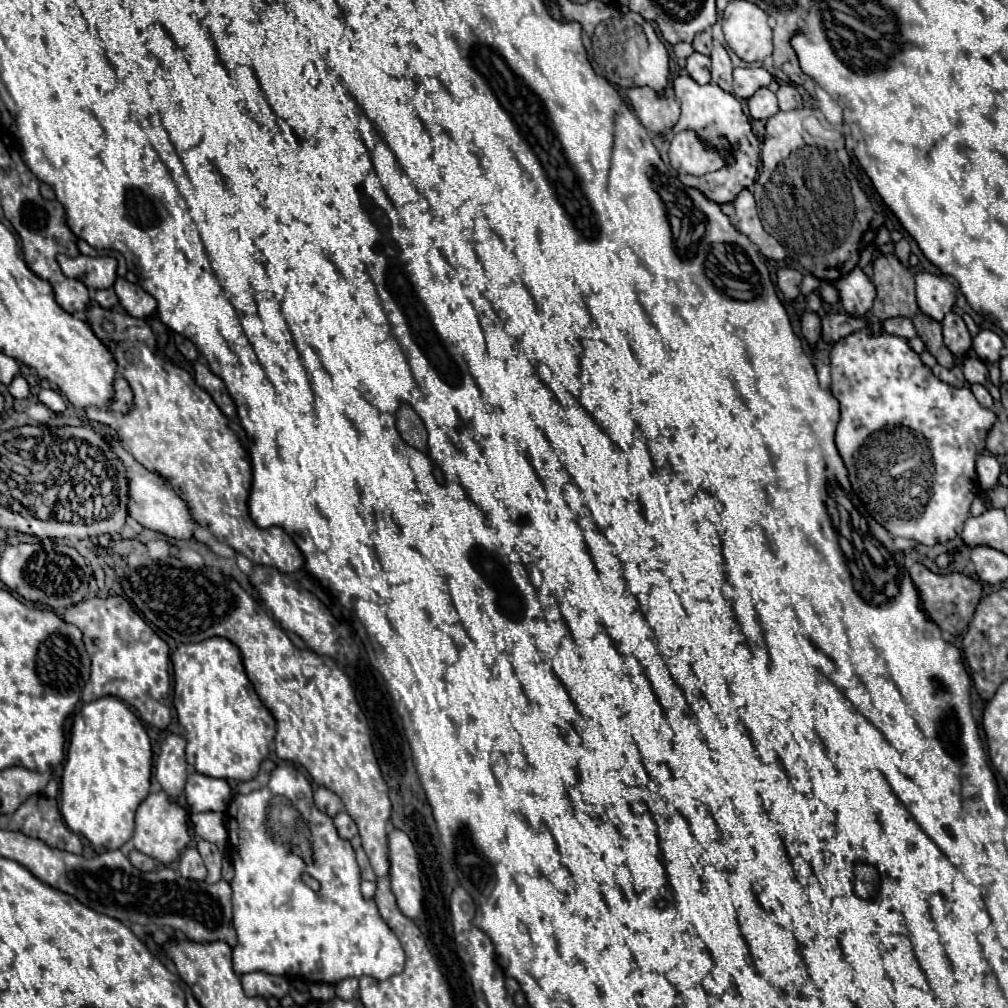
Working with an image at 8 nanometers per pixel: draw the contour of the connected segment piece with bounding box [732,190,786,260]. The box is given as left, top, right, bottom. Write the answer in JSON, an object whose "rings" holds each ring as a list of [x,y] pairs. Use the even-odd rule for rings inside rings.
{"rings":[[[742,190],[732,204],[736,208],[736,214],[734,214],[736,230],[742,232],[744,236],[748,236],[760,248],[760,252],[766,258],[770,258],[770,260],[784,260],[784,256],[786,256],[784,248],[760,224],[754,196],[748,190]]]}

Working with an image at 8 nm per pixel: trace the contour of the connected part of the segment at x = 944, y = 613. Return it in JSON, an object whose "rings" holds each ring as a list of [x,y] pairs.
{"rings":[[[914,564],[908,572],[910,572],[910,578],[912,578],[912,582],[914,582],[916,590],[918,590],[922,612],[942,632],[960,634],[968,626],[968,622],[970,622],[970,618],[972,618],[972,614],[976,610],[976,604],[978,604],[978,600],[982,596],[980,582],[974,582],[974,580],[962,576],[962,574],[944,574],[944,576],[940,576],[940,574],[930,572],[922,564]]]}

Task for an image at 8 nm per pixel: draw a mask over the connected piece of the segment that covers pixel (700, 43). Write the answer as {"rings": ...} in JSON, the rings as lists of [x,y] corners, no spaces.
{"rings":[[[706,30],[706,32],[702,32],[702,34],[698,34],[696,38],[694,38],[694,42],[692,42],[692,46],[694,46],[694,50],[696,52],[700,52],[700,54],[710,54],[710,48],[712,48],[712,38],[710,38],[710,32]]]}

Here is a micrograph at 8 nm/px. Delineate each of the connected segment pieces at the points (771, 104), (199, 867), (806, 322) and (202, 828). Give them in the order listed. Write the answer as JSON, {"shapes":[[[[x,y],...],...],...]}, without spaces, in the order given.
{"shapes":[[[[760,88],[750,100],[748,100],[748,108],[752,118],[770,118],[774,116],[780,108],[776,102],[776,94],[770,92],[768,88]]],[[[186,848],[180,856],[180,874],[190,880],[204,880],[206,868],[196,848]]],[[[806,312],[802,316],[802,334],[810,346],[816,346],[820,340],[820,316],[814,312]]],[[[222,812],[192,814],[192,824],[194,824],[194,830],[196,830],[196,834],[200,838],[216,844],[222,852],[226,852],[226,848],[228,848],[228,832],[226,832]]]]}

